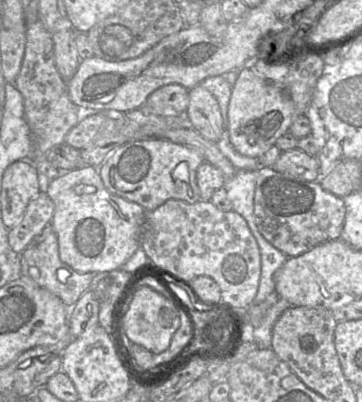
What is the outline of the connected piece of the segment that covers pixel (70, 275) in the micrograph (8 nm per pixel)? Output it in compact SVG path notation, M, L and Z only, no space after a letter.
M51 223L36 235L23 250L19 256L19 263L23 277L28 277L40 287L55 294L68 308L72 308L79 298L89 290L96 274L79 273L60 260L58 239Z

